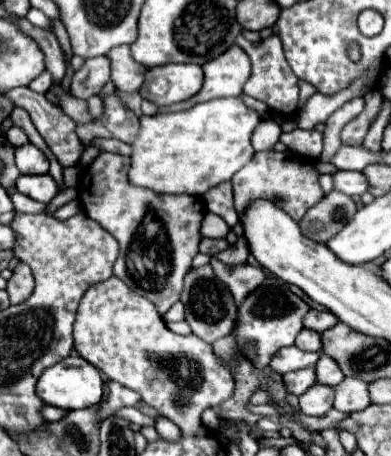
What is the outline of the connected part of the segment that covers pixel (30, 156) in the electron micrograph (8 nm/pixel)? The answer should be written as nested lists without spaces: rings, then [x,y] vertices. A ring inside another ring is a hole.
[[[30,142],[16,148],[16,166],[20,174],[48,174],[48,158]]]

